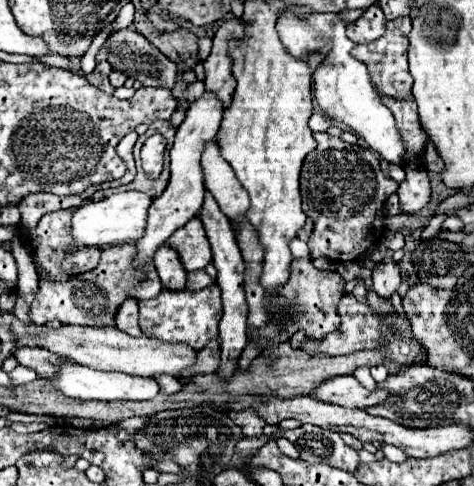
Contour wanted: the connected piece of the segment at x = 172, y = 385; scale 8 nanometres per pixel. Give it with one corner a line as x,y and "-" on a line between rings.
158,375
158,377
154,377
154,379
160,383
160,387
164,387
164,395
174,395
174,393
178,393
180,387
182,387
182,383
180,383
178,379
170,377
170,375

